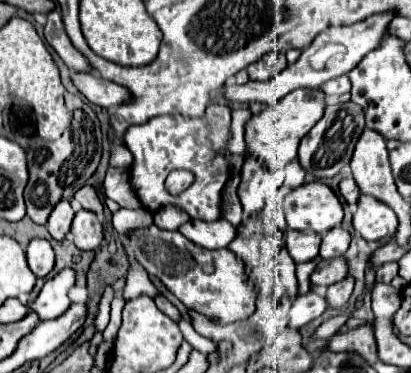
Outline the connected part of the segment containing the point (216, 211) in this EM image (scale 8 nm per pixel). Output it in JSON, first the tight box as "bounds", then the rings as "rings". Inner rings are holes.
{"bounds":[126,104,230,220],"rings":[[[210,104],[202,120],[182,120],[182,116],[156,116],[148,124],[128,128],[126,148],[134,154],[132,164],[132,186],[136,188],[142,204],[156,212],[168,204],[176,204],[198,220],[220,218],[220,192],[228,180],[228,152],[226,140],[230,136],[230,108],[220,104]],[[176,170],[188,170],[194,174],[192,186],[182,194],[172,196],[164,182],[166,176]]]}

